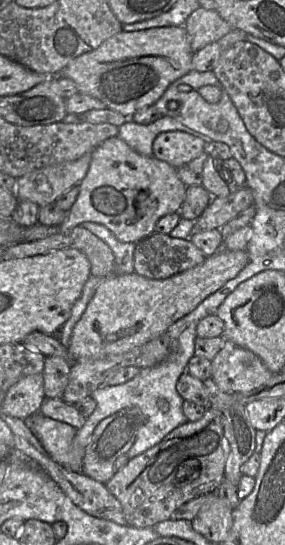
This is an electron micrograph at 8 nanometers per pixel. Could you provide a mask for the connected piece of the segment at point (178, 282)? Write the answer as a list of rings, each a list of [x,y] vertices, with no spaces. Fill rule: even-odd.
[[[81,225],[74,227],[69,237],[71,247],[88,258],[91,264],[90,275],[103,279],[73,329],[67,346],[71,362],[122,354],[163,335],[173,323],[235,278],[249,260],[246,250],[221,248],[202,264],[167,279],[149,279],[136,273],[117,275],[114,273],[114,254],[100,238]]]

